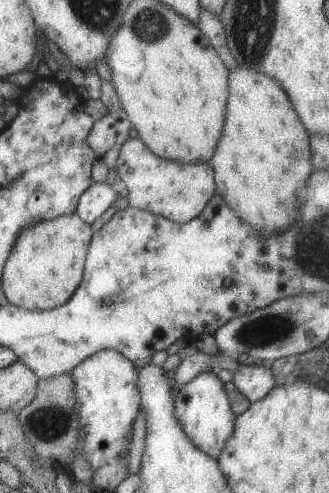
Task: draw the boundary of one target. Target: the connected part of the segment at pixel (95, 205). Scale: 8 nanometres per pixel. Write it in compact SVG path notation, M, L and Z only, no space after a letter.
M93 183L91 188L87 188L77 205L77 214L83 222L93 224L99 216L102 216L108 208L111 208L117 200L117 193L113 187L107 183Z

